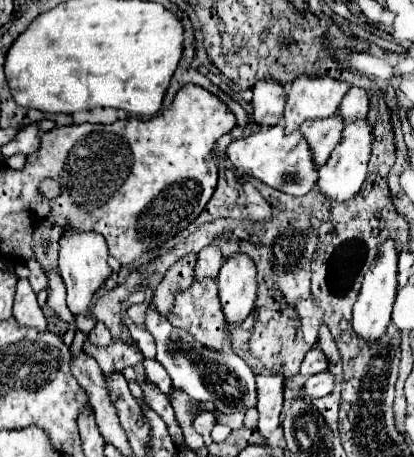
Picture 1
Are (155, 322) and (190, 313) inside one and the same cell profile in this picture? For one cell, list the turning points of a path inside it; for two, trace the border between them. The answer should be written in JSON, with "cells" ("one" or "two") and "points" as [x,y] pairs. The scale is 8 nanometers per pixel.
{"cells":"two","points":[[167,316],[169,323],[173,327],[179,327],[179,329],[183,329],[183,331],[191,334],[195,341],[198,341],[208,349]]}

